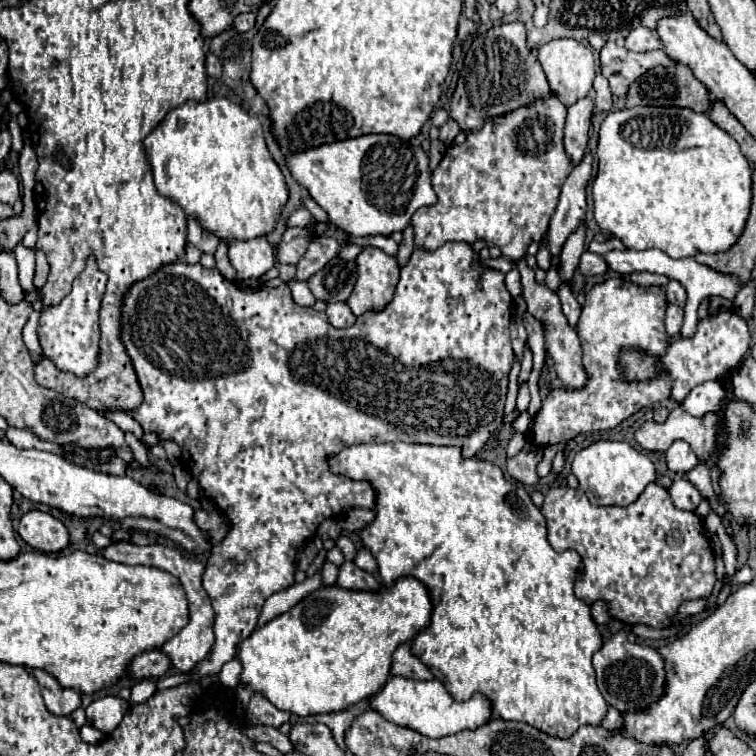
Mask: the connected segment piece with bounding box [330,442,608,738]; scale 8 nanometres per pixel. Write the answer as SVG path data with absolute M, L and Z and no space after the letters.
M384 442L384 444L356 444L344 448L338 456L330 458L330 468L336 474L344 474L354 480L370 480L376 490L376 518L370 526L362 530L364 546L378 560L378 572L384 586L392 586L400 576L414 576L422 580L432 592L432 622L420 632L412 642L412 654L416 654L430 672L446 686L454 700L468 700L472 694L480 692L490 698L492 714L502 720L526 722L554 738L570 738L580 726L600 726L608 712L608 704L596 686L596 674L592 668L592 654L602 646L600 630L590 614L590 606L584 600L578 600L574 594L574 582L582 576L582 558L574 550L556 552L548 542L546 520L540 508L534 506L530 494L522 484L504 478L502 470L490 462L462 458L456 446L428 446L428 444L406 444L406 442Z

